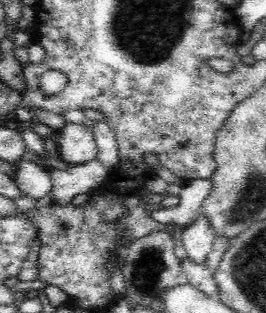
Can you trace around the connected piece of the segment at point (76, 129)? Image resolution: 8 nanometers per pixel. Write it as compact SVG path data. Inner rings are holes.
M67 123L55 137L58 152L68 164L89 162L97 156L98 148L93 129L83 123Z

